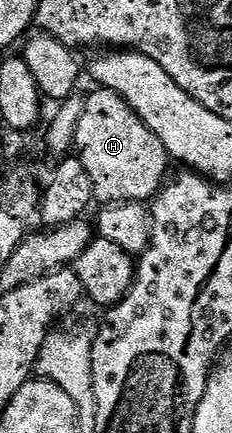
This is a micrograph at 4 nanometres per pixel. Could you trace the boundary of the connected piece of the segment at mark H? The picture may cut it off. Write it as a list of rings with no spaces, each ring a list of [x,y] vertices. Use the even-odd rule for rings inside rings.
[[[96,89],[92,96],[87,96],[75,140],[78,149],[80,147],[78,157],[82,165],[86,165],[86,173],[90,173],[90,181],[94,185],[94,196],[99,202],[101,199],[101,204],[151,201],[160,194],[160,188],[169,178],[168,150],[164,148],[162,141],[158,141],[156,134],[140,120],[138,113],[117,92]]]

